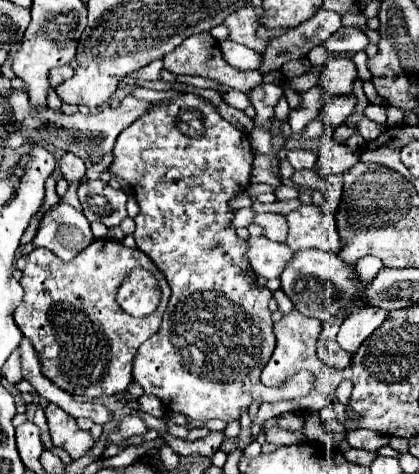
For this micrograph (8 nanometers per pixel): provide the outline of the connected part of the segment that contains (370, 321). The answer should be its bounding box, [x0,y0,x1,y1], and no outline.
[338,308,386,354]

